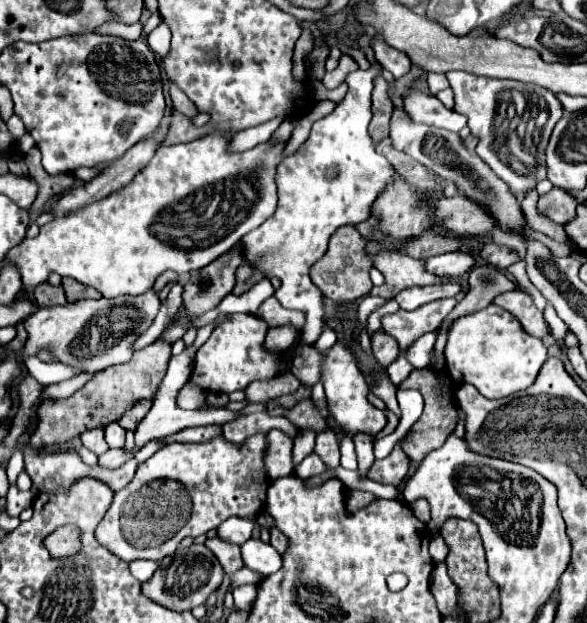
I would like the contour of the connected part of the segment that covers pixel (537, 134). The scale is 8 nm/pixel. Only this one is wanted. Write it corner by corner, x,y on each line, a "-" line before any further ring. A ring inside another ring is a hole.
447,72
447,78
455,94
455,112
467,116
467,126
471,134
479,138
477,154
491,166
491,170
501,180
505,180
515,194
523,194
529,188
533,188
539,180
543,180
547,176
543,150
549,142
553,126
563,114
563,108
559,106
559,100
555,98
555,94
541,86
519,84
513,80
495,80
487,76
475,76
469,72
-
501,94
523,94
523,110
529,112
527,118
517,122
507,120
507,116
499,108
503,104
-
515,126
525,126
523,134
519,136
521,140
519,148
515,144
515,138
509,136
515,130

